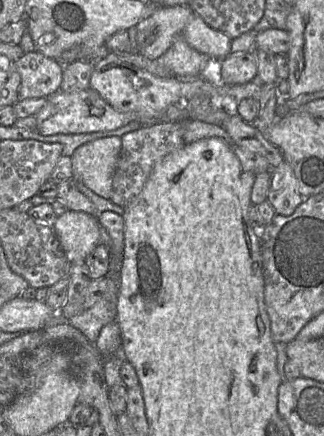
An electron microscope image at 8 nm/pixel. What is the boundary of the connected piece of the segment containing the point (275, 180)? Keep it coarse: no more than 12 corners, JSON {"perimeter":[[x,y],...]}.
{"perimeter":[[285,160],[271,168],[267,200],[276,214],[293,214],[303,202]]}

